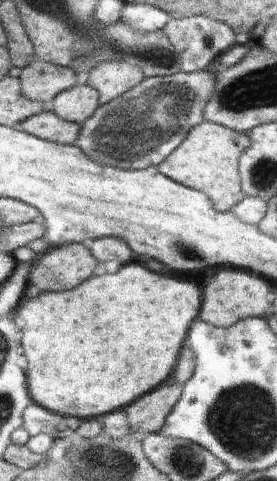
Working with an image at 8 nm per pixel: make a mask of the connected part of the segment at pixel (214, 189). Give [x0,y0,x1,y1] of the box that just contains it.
[156,120,249,212]

